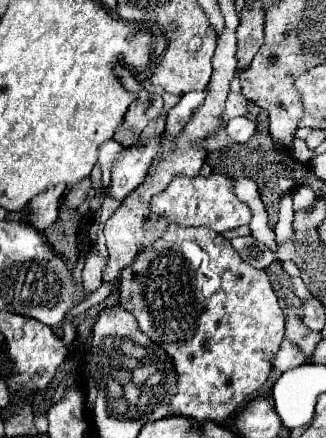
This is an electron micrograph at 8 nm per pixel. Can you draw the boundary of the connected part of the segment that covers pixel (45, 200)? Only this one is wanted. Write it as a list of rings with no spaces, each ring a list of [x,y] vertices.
[[[58,184],[52,188],[46,188],[44,192],[36,194],[36,198],[30,200],[30,210],[32,210],[32,226],[36,230],[44,230],[50,224],[56,222],[58,218],[58,206],[60,206],[60,196],[66,190],[66,186]]]

